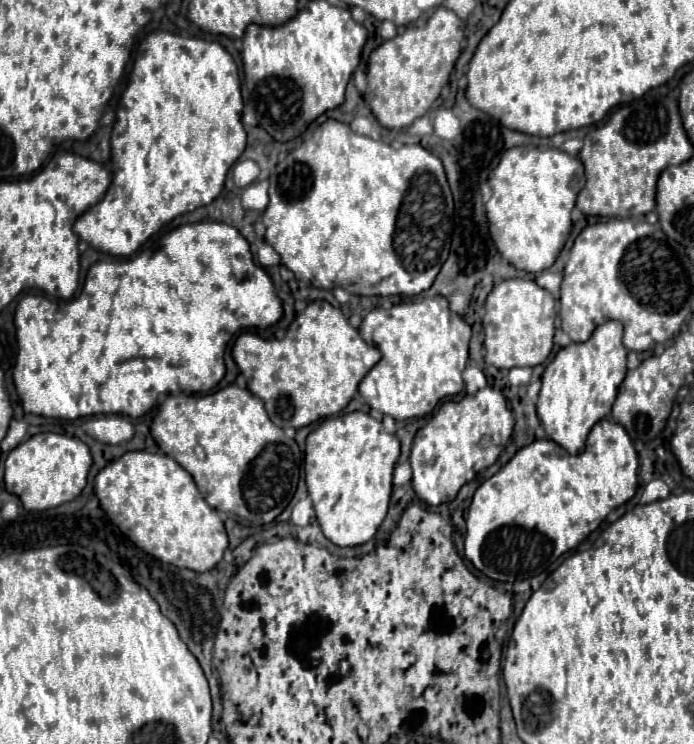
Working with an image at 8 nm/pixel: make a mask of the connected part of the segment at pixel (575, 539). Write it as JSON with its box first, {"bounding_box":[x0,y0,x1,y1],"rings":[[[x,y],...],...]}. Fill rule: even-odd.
{"bounding_box":[464,419,638,581],"rings":[[[610,419],[598,421],[580,455],[566,453],[550,439],[536,439],[516,451],[516,455],[490,479],[486,479],[474,493],[466,517],[464,553],[468,561],[486,577],[496,581],[530,579],[546,571],[560,555],[584,541],[606,515],[634,497],[638,487],[638,455],[622,425]]]}

